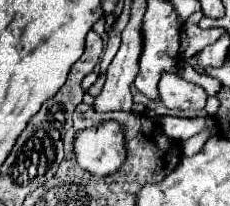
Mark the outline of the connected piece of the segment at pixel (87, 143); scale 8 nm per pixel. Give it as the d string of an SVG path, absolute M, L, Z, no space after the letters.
M117 120L101 122L99 126L75 134L73 150L77 164L95 174L111 176L127 158L127 140L123 124Z

